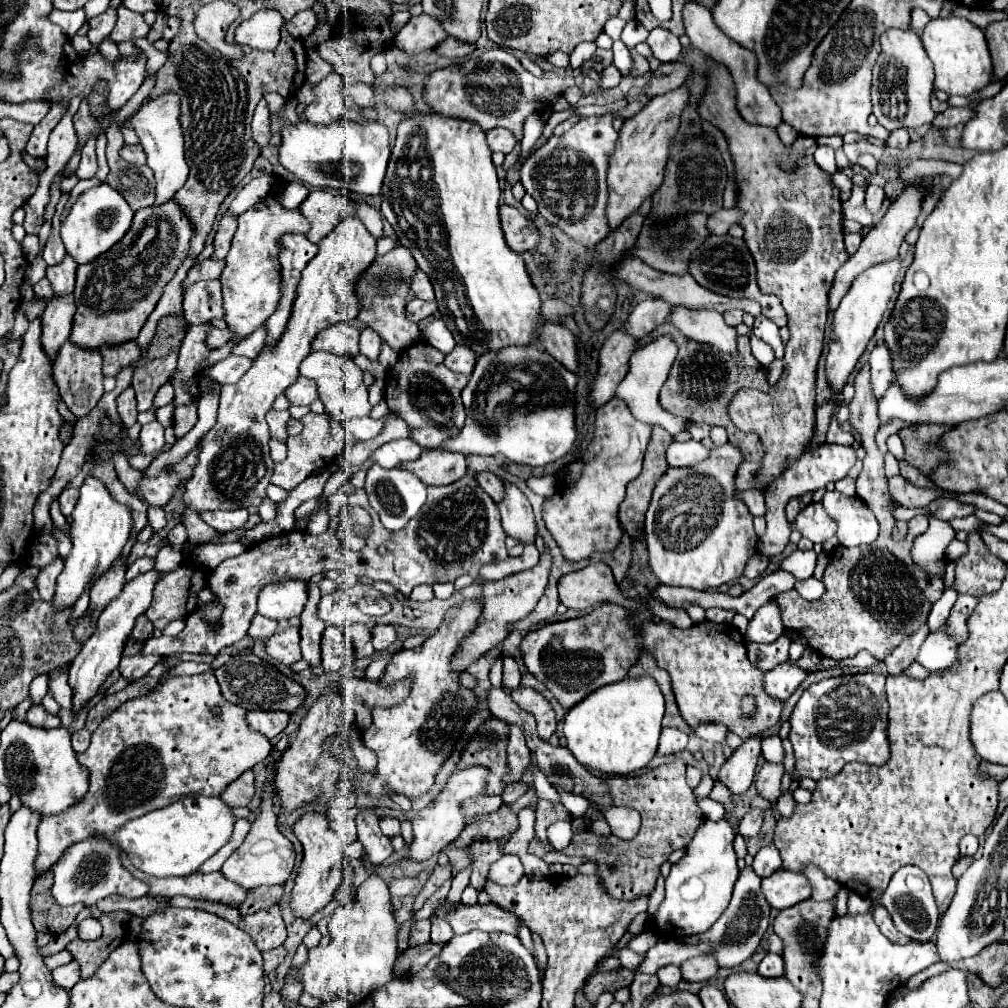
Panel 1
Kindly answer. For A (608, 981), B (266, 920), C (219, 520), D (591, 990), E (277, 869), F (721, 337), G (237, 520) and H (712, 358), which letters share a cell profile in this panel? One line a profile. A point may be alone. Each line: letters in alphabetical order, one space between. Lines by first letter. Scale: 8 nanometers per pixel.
A D
B
C G
E
F
H

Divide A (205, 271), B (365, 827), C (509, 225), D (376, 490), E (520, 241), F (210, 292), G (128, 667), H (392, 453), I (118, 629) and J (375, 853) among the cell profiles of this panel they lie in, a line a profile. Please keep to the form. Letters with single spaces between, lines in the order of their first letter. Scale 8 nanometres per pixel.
A
B J
C E
D
F
G
H
I

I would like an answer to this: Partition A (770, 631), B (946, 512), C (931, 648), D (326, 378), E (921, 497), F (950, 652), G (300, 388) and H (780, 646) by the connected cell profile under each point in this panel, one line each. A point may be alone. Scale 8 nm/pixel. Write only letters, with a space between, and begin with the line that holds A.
A
B
C F
D
E
G
H

